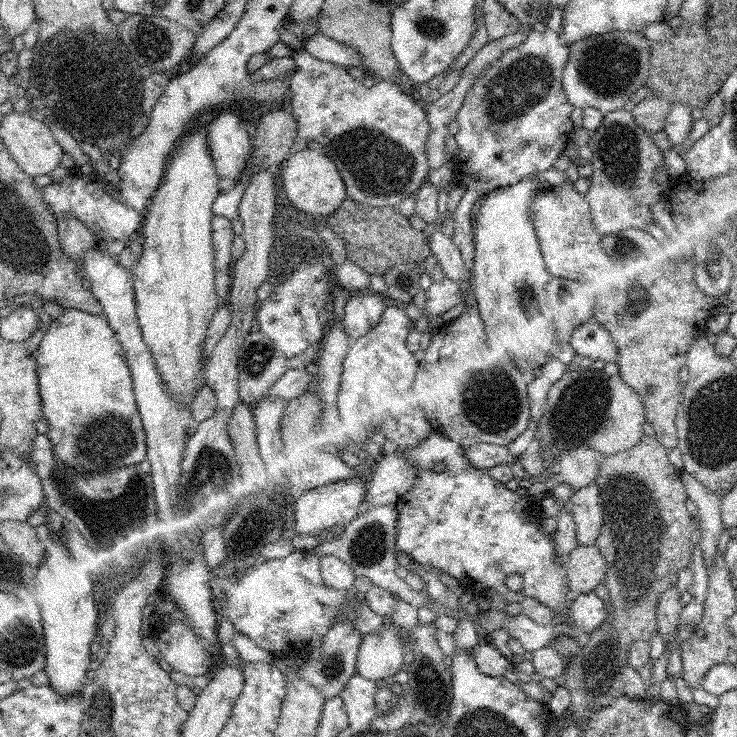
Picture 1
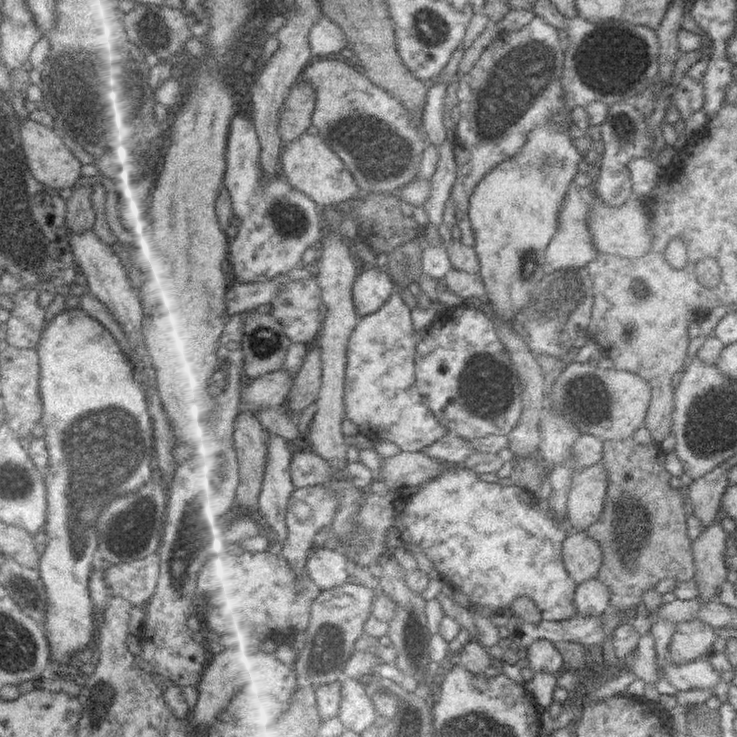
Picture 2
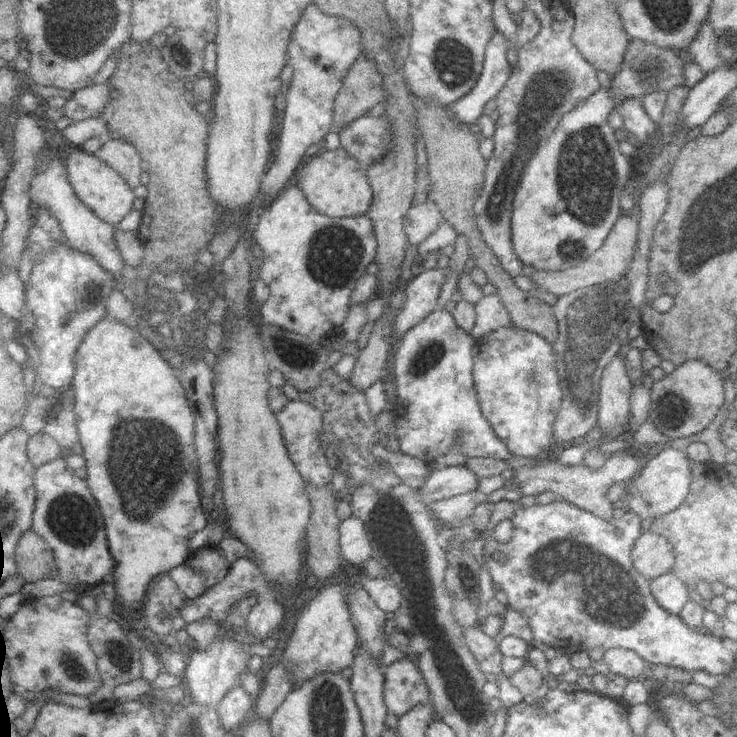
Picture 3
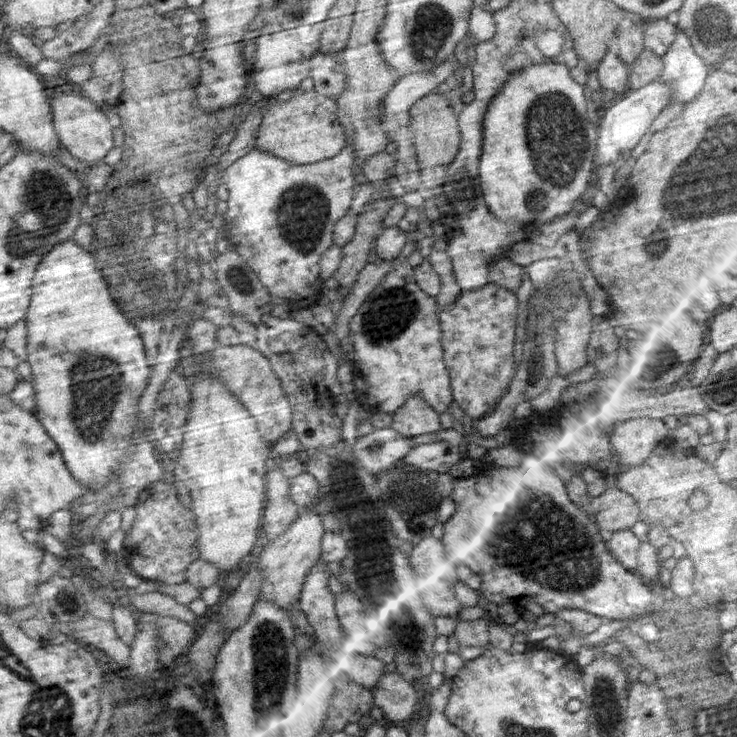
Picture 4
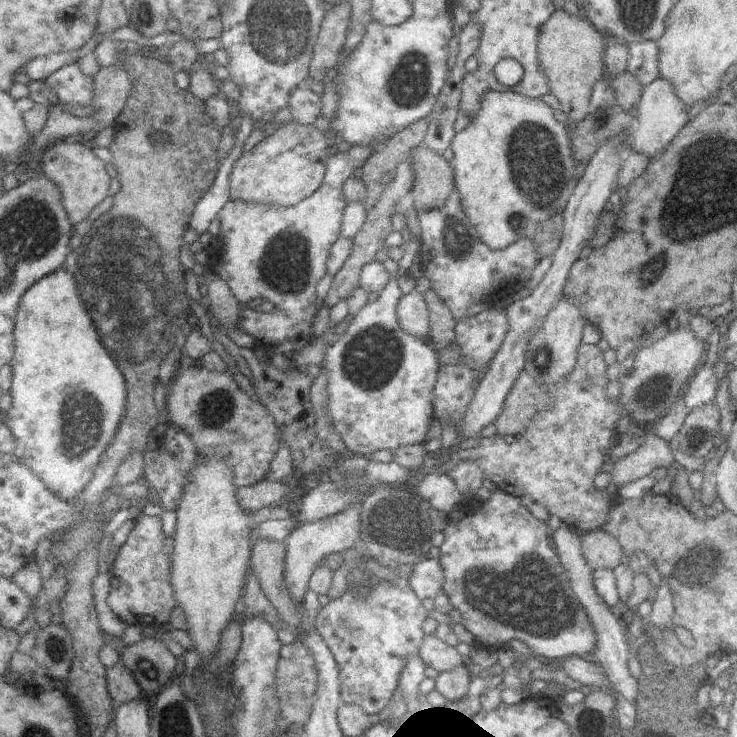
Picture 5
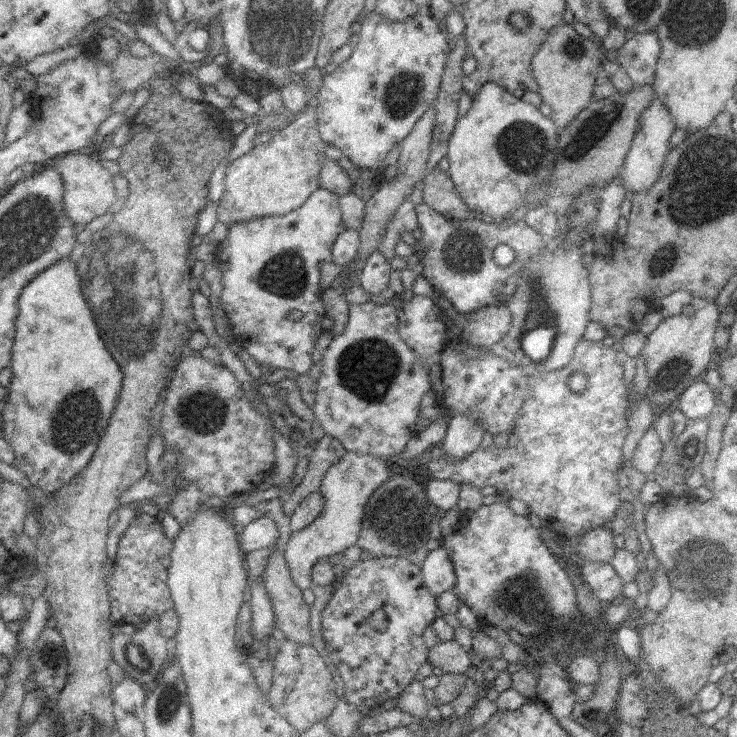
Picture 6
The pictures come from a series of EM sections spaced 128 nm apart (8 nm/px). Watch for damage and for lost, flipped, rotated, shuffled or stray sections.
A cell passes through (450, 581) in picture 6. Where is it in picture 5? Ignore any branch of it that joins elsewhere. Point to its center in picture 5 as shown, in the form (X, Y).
(428, 578)

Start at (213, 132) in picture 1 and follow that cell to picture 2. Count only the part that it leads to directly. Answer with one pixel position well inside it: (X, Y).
(277, 225)

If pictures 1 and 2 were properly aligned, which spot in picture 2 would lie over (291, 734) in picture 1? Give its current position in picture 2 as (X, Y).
(282, 730)

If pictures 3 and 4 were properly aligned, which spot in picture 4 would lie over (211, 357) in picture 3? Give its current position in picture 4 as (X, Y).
(174, 297)

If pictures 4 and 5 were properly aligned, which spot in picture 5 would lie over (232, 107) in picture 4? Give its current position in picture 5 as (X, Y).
(219, 142)

